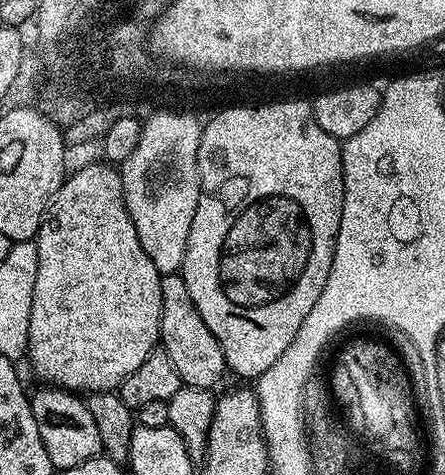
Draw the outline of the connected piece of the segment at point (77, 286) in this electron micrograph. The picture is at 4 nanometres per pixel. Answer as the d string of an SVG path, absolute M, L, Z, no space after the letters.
M99 161L89 164L80 171L73 172L72 174L64 177L61 188L57 188L57 192L49 200L49 204L43 213L43 219L39 225L39 232L35 235L35 247L37 248L37 284L33 284L33 308L29 316L29 340L27 341L26 357L31 358L31 370L40 378L40 383L50 384L72 392L94 392L97 390L110 390L112 392L118 391L120 384L124 382L129 376L133 376L133 372L137 372L137 368L141 368L141 364L151 351L156 349L159 342L159 325L161 324L161 276L157 272L157 268L153 268L153 260L149 260L149 256L145 256L145 248L141 248L141 240L137 240L137 228L133 228L133 220L129 216L129 208L125 204L125 196L123 195L123 175L114 165L108 164L106 161Z

